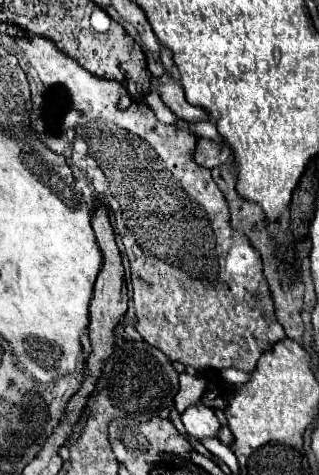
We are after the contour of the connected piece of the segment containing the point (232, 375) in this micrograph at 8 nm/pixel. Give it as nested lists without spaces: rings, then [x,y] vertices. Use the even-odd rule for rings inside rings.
[[[224,369],[224,371],[220,371],[220,377],[230,385],[242,385],[248,379],[248,375],[244,371],[238,371],[238,369]]]

